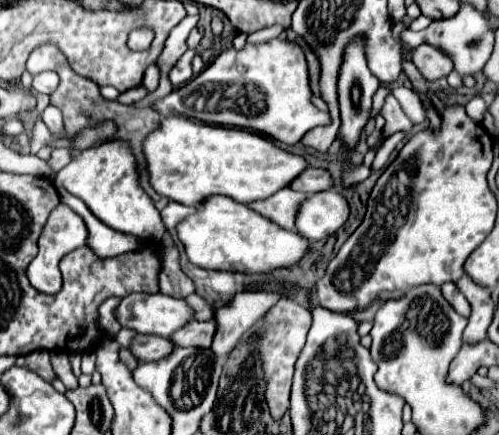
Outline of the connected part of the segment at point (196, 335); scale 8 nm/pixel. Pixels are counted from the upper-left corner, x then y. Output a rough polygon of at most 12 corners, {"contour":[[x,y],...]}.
{"contour":[[191,321],[173,337],[177,347],[209,349],[215,321]]}

